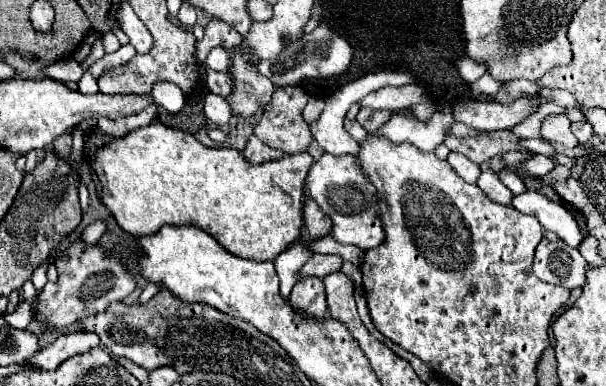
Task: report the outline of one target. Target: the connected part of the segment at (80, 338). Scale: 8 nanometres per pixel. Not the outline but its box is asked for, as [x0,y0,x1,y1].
[28,332,100,370]

